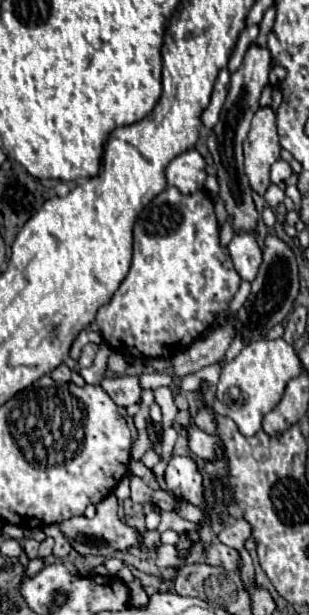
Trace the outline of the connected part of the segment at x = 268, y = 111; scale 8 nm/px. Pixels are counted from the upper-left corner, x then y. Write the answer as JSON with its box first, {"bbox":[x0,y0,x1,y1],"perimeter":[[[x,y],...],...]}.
{"bbox":[244,107,280,195],"perimeter":[[[260,107],[254,113],[250,133],[244,141],[244,171],[250,187],[264,195],[270,185],[270,167],[280,159],[276,115],[272,107]]]}

